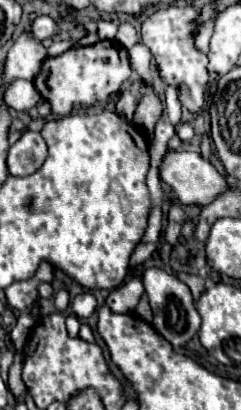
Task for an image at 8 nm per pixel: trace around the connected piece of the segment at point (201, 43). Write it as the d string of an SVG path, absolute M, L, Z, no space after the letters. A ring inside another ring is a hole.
M210 20L204 28L202 28L202 32L196 36L196 48L200 50L200 52L208 52L208 40L210 40L210 34L212 34L212 26L214 26L214 20Z

